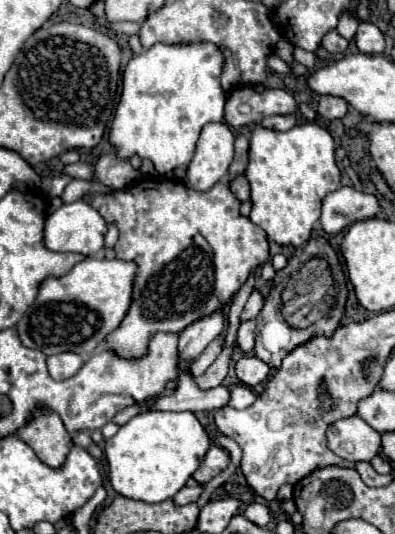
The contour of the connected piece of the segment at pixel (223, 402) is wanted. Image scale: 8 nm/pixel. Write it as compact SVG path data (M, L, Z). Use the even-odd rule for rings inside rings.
M181 374L179 386L171 394L141 402L141 412L147 412L147 410L189 410L189 412L217 410L217 408L227 406L229 398L231 398L229 388L217 386L211 390L201 390L197 388L191 374Z

